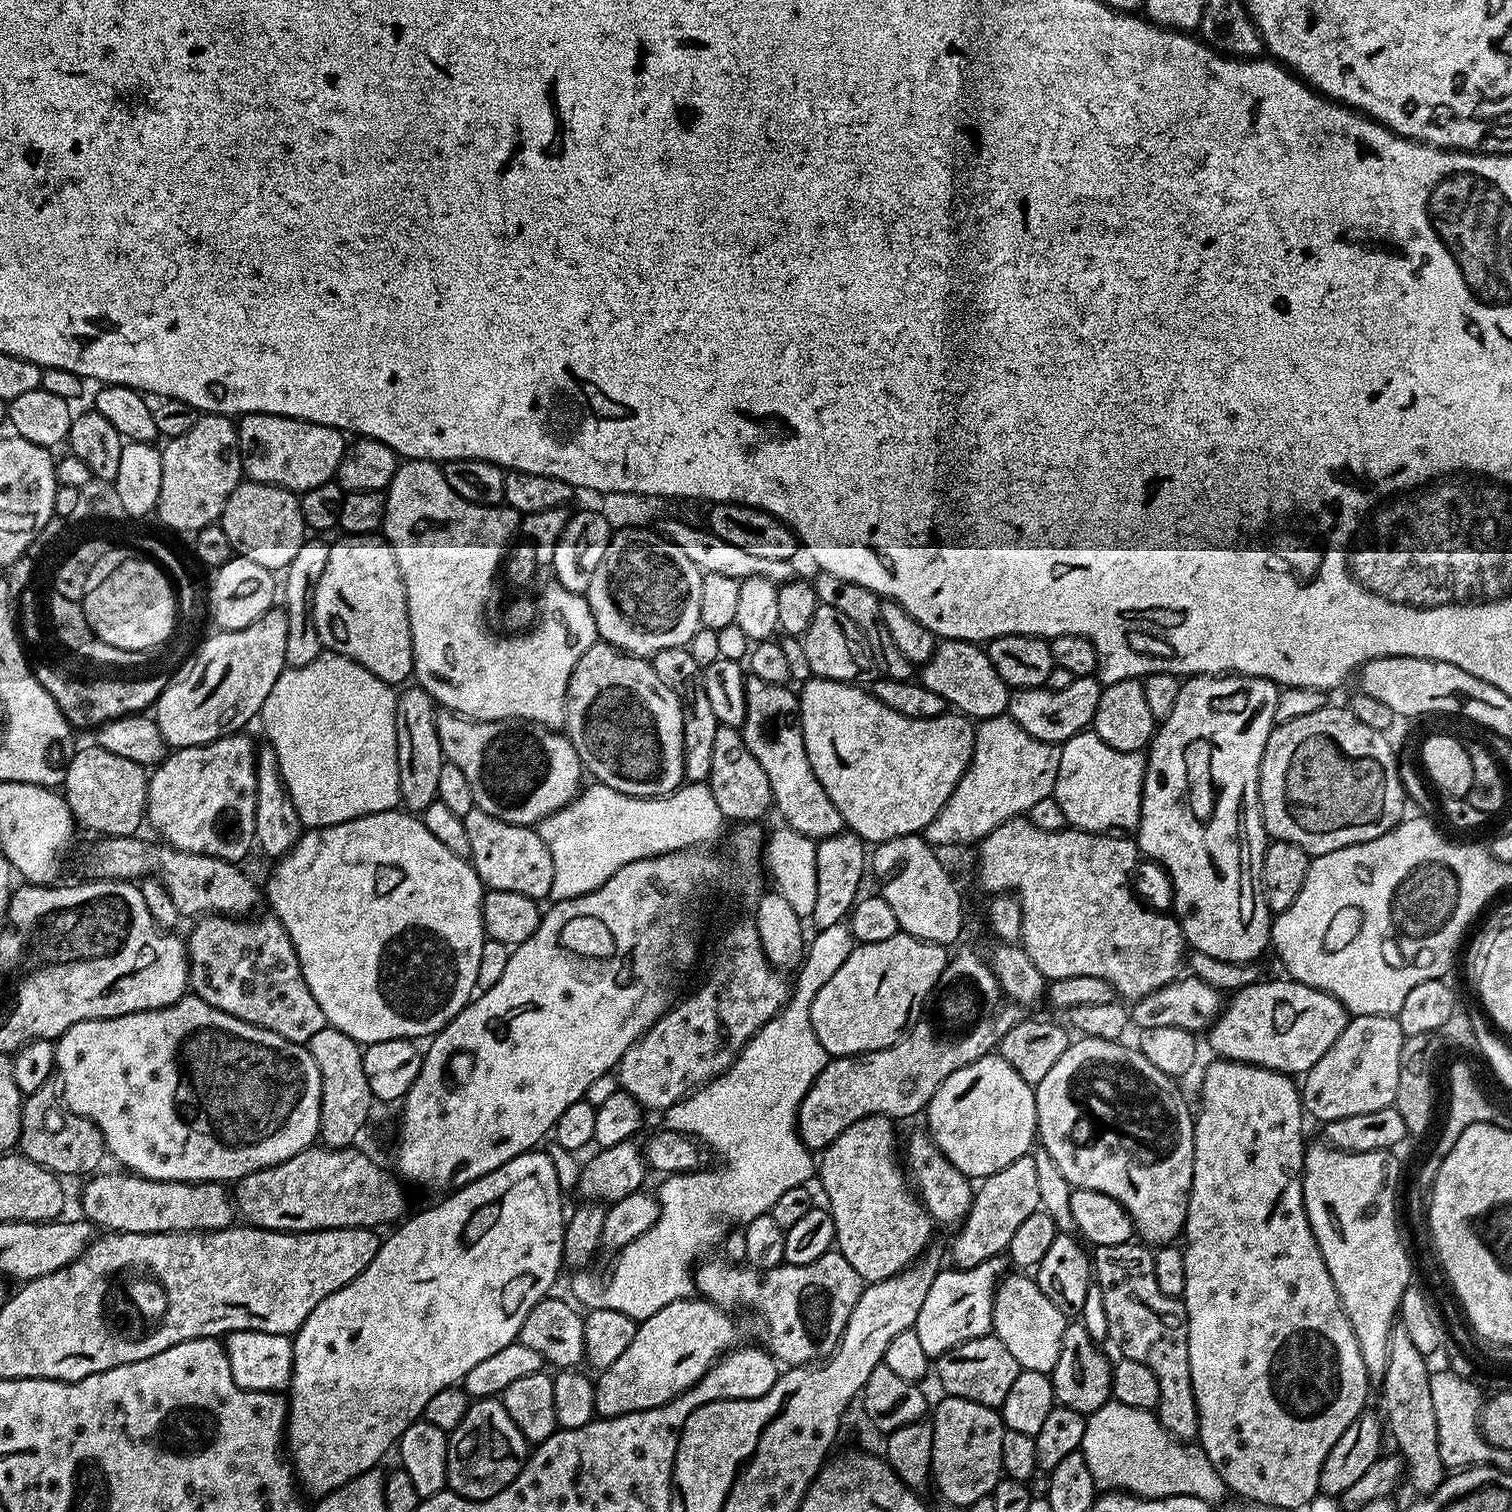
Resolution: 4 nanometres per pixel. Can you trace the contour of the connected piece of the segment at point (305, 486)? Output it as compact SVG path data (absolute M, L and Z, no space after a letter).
M250 412L239 417L236 433L243 475L251 483L273 484L297 494L329 483L336 475L346 447L345 433L339 428L265 412Z

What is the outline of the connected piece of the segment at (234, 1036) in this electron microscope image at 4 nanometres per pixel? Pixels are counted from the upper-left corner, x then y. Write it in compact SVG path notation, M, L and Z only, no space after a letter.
M185 994L176 1004L165 1008L151 1008L149 1012L131 1012L114 1020L87 1020L70 1026L55 1041L58 1080L64 1083L62 1100L67 1111L87 1116L98 1126L109 1157L112 1156L129 1173L145 1180L187 1180L189 1182L235 1182L246 1174L281 1164L286 1158L294 1158L304 1148L313 1147L320 1135L320 1095L322 1082L318 1066L307 1047L295 1044L278 1034L253 1024L242 1022L198 998Z

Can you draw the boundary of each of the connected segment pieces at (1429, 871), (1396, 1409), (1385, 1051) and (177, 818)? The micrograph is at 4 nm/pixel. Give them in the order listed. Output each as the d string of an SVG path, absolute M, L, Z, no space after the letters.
M1420 860L1420 864L1412 864L1405 877L1398 880L1390 894L1390 927L1392 937L1407 942L1433 940L1446 931L1448 924L1456 920L1456 911L1460 908L1460 872L1448 864L1448 860Z
M1403 1326L1392 1329L1390 1338L1390 1358L1386 1362L1386 1374L1382 1381L1380 1394L1384 1398L1384 1416L1386 1432L1396 1439L1403 1467L1406 1469L1406 1480L1412 1483L1416 1494L1427 1494L1442 1483L1446 1469L1442 1454L1438 1454L1438 1418L1434 1418L1434 1401L1430 1395L1429 1361L1414 1346L1414 1338L1406 1334Z
M1370 1014L1352 1016L1348 1025L1338 1034L1334 1046L1314 1062L1311 1070L1302 1076L1302 1103L1305 1113L1319 1122L1350 1118L1350 1114L1370 1114L1370 1110L1382 1110L1395 1105L1398 1094L1398 1070L1402 1058L1405 1034L1396 1016Z
M233 734L223 736L209 744L199 744L198 746L190 746L189 748L175 749L171 754L165 755L159 764L151 769L148 777L148 807L146 820L152 823L158 831L164 835L163 843L171 845L178 851L192 852L198 855L210 855L214 858L224 859L233 862L240 862L248 851L253 851L256 831L254 830L254 818L256 817L256 753L257 745L252 745L252 740L248 734Z

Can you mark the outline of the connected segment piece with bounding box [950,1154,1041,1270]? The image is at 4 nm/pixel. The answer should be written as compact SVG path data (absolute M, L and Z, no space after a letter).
M1030 1154L1016 1159L996 1174L985 1177L975 1189L971 1210L964 1217L963 1226L958 1230L961 1231L952 1242L950 1254L955 1262L953 1265L966 1270L990 1257L1001 1255L1018 1230L1019 1223L1039 1211L1040 1200L1038 1172Z

